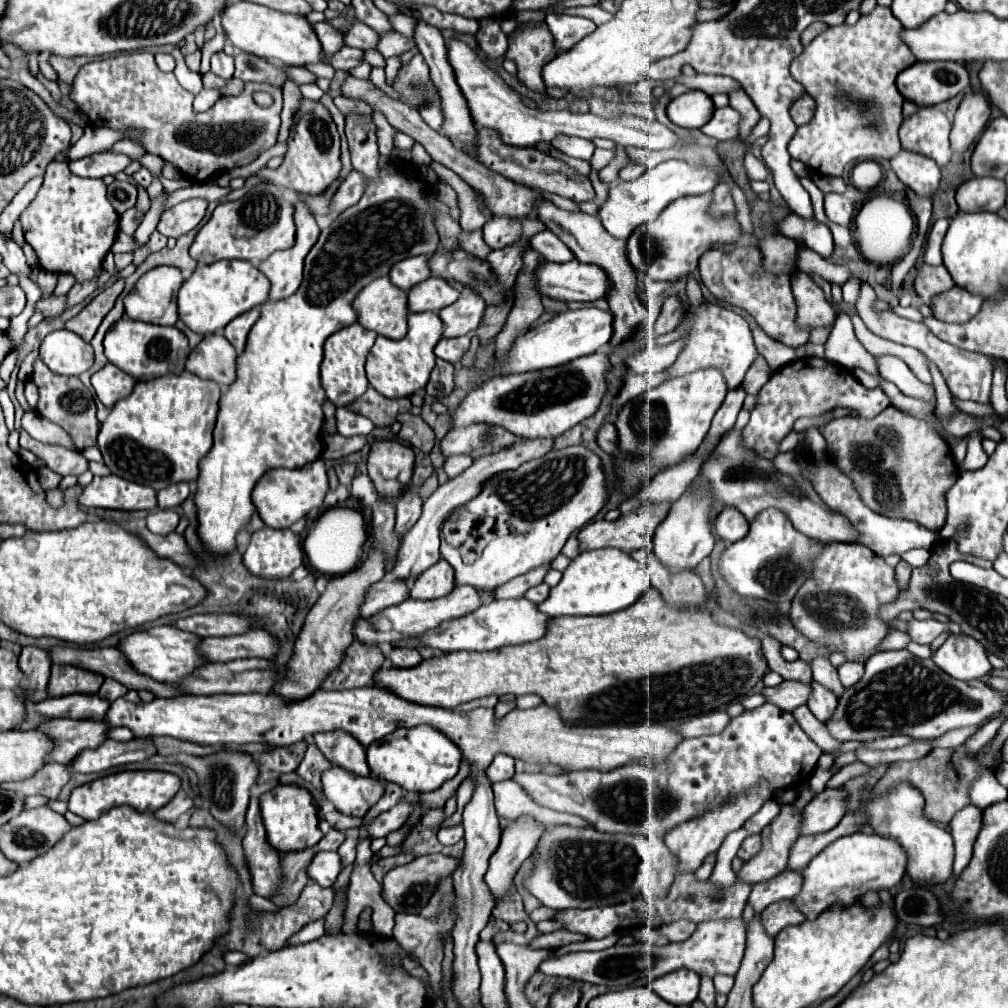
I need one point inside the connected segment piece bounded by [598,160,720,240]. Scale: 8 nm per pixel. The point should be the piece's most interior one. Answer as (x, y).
(630, 204)

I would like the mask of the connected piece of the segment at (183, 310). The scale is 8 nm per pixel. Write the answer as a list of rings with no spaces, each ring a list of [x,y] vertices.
[[[220,260],[210,266],[198,266],[178,292],[180,320],[198,334],[218,334],[236,316],[268,302],[270,280],[246,260]]]

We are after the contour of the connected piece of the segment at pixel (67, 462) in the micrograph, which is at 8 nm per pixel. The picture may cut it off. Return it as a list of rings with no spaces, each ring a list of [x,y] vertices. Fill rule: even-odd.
[[[24,428],[20,430],[20,446],[34,452],[38,458],[46,462],[50,470],[58,472],[60,476],[66,476],[66,474],[80,476],[88,470],[88,460],[80,452],[74,452],[70,448],[59,445],[40,444]]]

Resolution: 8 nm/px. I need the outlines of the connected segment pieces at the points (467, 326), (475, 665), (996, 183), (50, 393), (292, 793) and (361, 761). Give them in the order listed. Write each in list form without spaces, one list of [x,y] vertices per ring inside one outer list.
[[[464,288],[460,292],[460,298],[442,308],[438,312],[438,316],[444,322],[444,336],[446,338],[456,338],[456,336],[464,336],[470,334],[472,330],[478,328],[482,314],[484,314],[484,300],[480,300],[480,296],[476,296],[474,292],[468,292],[468,288]]]
[[[650,588],[636,604],[632,604],[626,610],[614,612],[614,614],[606,614],[606,616],[564,616],[564,618],[550,618],[546,624],[546,634],[534,642],[526,642],[526,644],[514,644],[514,646],[504,646],[492,652],[452,652],[452,654],[442,654],[442,656],[434,656],[428,660],[422,660],[418,666],[414,668],[388,668],[388,670],[378,670],[374,674],[374,684],[408,700],[414,704],[422,704],[422,706],[436,706],[436,708],[446,708],[446,710],[454,710],[464,702],[476,700],[476,698],[484,698],[484,696],[504,696],[504,694],[514,694],[514,696],[522,696],[522,694],[536,694],[544,700],[546,706],[554,706],[560,714],[560,718],[566,724],[582,724],[582,726],[600,726],[600,724],[642,724],[646,720],[650,722],[666,722],[666,720],[682,720],[688,716],[700,716],[718,708],[724,708],[726,704],[740,700],[744,696],[748,696],[748,692],[762,680],[762,676],[766,674],[768,666],[760,648],[760,642],[754,638],[748,638],[744,632],[740,630],[732,630],[732,628],[724,628],[718,626],[712,616],[708,616],[708,612],[700,614],[690,614],[690,612],[672,612],[672,608],[668,608],[668,604],[664,604],[664,600],[660,600],[660,594]]]
[[[972,178],[956,190],[956,202],[964,212],[998,212],[1006,202],[1006,184],[998,178]]]
[[[40,358],[34,364],[32,382],[40,390],[40,400],[38,400],[38,406],[36,406],[38,414],[42,418],[58,424],[62,430],[66,430],[68,436],[72,438],[72,444],[74,444],[76,450],[96,446],[96,436],[98,436],[100,422],[96,420],[96,404],[94,404],[94,398],[90,394],[90,390],[78,378],[60,376],[60,374],[50,372]]]
[[[286,784],[274,786],[270,792],[260,796],[260,810],[262,810],[262,820],[264,820],[268,842],[280,854],[314,848],[324,836],[318,826],[320,822],[318,806],[314,804],[314,798],[310,796],[310,792],[300,786],[286,786]]]
[[[332,730],[332,732],[318,732],[314,734],[316,746],[322,750],[322,754],[336,766],[344,766],[346,770],[370,776],[370,766],[366,762],[366,748],[358,744],[356,738],[352,738],[348,732]]]

